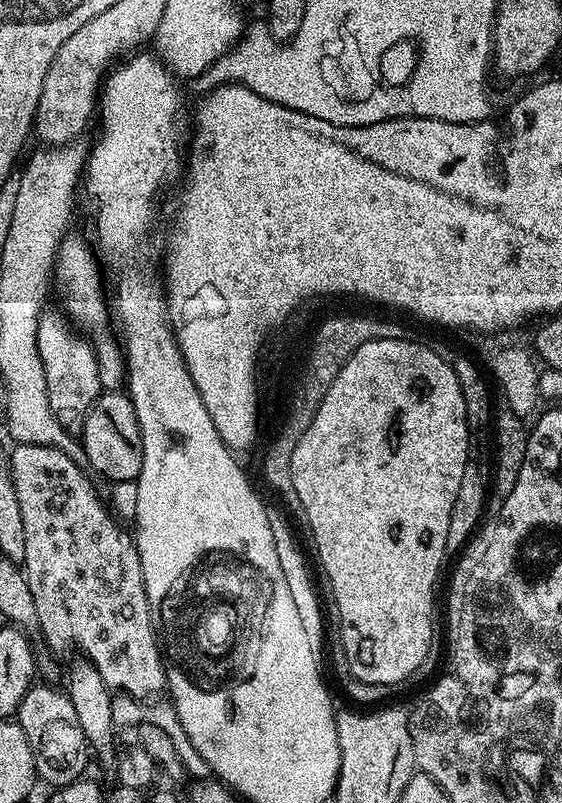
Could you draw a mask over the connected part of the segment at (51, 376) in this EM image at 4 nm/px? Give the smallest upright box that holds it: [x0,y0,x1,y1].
[38,315,102,438]

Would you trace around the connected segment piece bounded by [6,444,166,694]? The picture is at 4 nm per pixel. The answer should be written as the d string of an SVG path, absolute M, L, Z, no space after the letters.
M16 444L13 452L8 456L8 471L6 476L12 481L15 497L18 498L19 513L22 514L23 533L26 536L26 556L22 565L23 571L28 577L30 594L34 594L34 606L38 606L38 622L45 633L52 636L69 636L85 652L87 659L92 661L98 674L106 685L116 690L123 690L128 694L136 692L156 692L165 687L164 663L160 661L160 646L156 643L156 631L152 629L152 619L150 618L150 608L144 590L144 579L142 578L142 562L138 558L138 550L135 543L128 542L124 545L124 540L120 537L120 532L112 522L113 517L107 516L99 502L96 501L96 494L92 486L84 478L83 472L76 466L75 462L68 457L65 451L42 444Z

